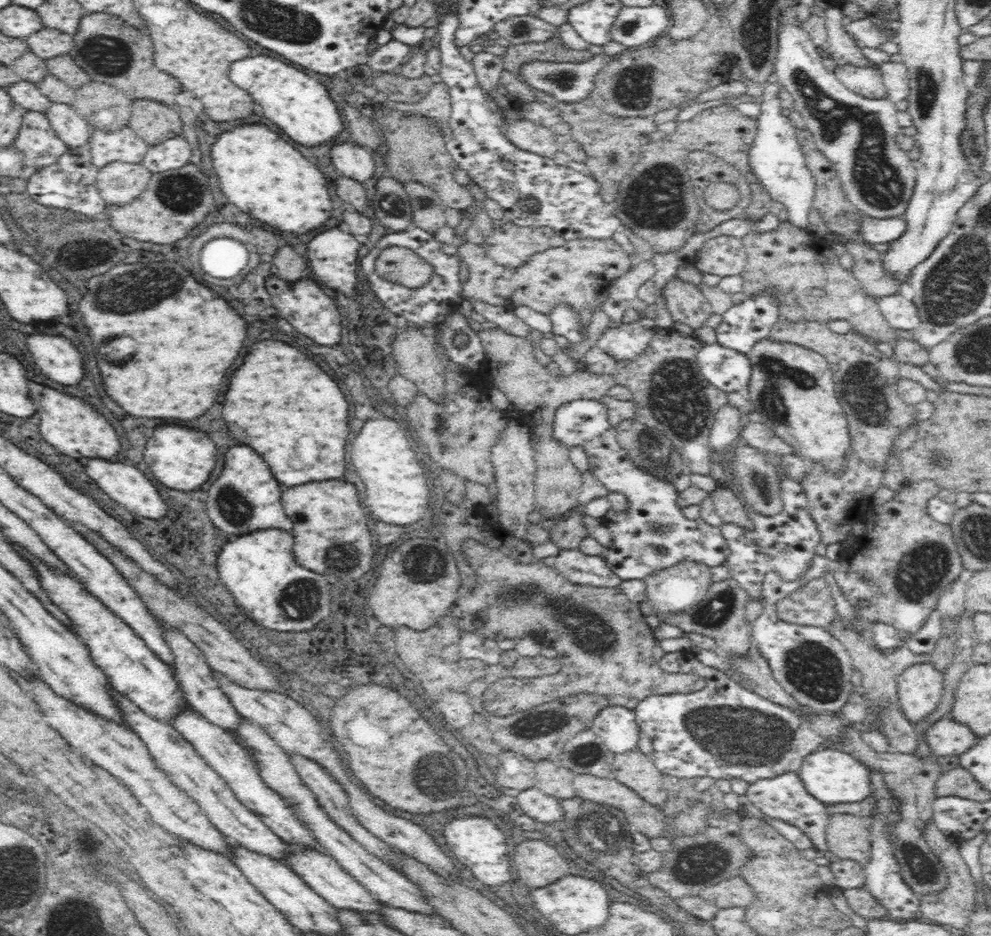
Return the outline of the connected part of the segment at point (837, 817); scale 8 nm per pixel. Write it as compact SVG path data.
M835 813L825 826L827 850L839 859L850 859L862 866L870 863L870 832L860 816Z

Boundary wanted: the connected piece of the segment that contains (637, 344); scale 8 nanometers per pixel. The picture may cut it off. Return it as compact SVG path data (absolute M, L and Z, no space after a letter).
M642 317L637 321L606 329L597 340L597 347L620 360L630 360L648 348L657 330L654 319Z

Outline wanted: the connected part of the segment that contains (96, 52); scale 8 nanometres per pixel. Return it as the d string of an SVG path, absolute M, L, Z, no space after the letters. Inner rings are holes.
M86 12L73 34L74 46L69 55L78 66L88 72L91 80L122 88L130 98L148 98L164 104L174 104L180 92L174 76L158 70L152 60L152 42L124 19L106 12Z

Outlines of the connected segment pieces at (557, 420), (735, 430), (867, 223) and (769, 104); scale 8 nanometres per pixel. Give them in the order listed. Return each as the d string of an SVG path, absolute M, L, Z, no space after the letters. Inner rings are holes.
M591 399L562 404L555 411L552 436L569 449L581 446L589 459L591 474L609 491L620 492L628 499L624 512L610 508L602 518L612 535L611 546L602 557L622 581L644 580L653 572L682 561L696 561L712 567L727 560L730 549L721 527L708 525L702 518L686 518L682 507L676 503L679 494L674 484L656 478L647 469L634 464L627 452L620 448L614 425L608 421L606 405Z
M726 404L719 408L709 432L709 448L712 451L722 452L736 441L743 424L741 415L732 405Z
M864 215L859 226L859 234L870 245L894 242L906 230L905 220L901 217L872 218Z
M776 81L764 85L761 104L761 114L758 116L758 132L754 144L749 150L748 160L750 172L759 188L770 195L771 200L778 201L787 207L787 220L798 228L807 230L809 208L812 206L813 196L817 184L805 162L802 147L798 144L796 130L790 121L781 115L779 94L782 85Z

